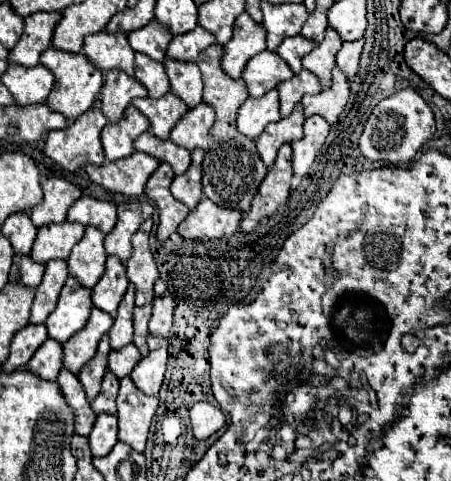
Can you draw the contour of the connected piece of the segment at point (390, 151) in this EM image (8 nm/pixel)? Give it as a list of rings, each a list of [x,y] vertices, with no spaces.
[[[407,87],[377,103],[371,117],[365,123],[363,135],[359,139],[359,151],[369,161],[409,165],[415,159],[417,151],[433,137],[433,133],[435,133],[435,119],[429,105],[421,99],[421,95],[417,95],[413,89]]]

